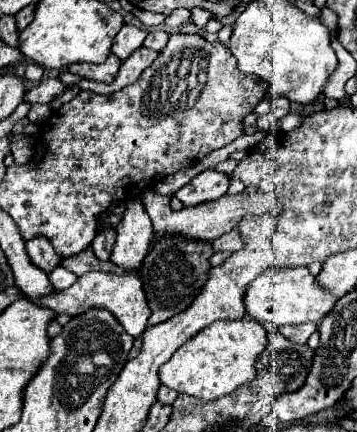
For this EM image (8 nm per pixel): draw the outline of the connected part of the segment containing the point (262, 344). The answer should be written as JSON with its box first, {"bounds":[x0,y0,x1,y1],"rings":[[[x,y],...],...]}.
{"bounds":[160,320,266,400],"rings":[[[220,320],[180,346],[180,350],[160,368],[160,382],[178,394],[196,396],[200,400],[216,400],[234,392],[236,388],[252,382],[256,376],[256,360],[266,348],[266,330],[262,324],[242,320]]]}

